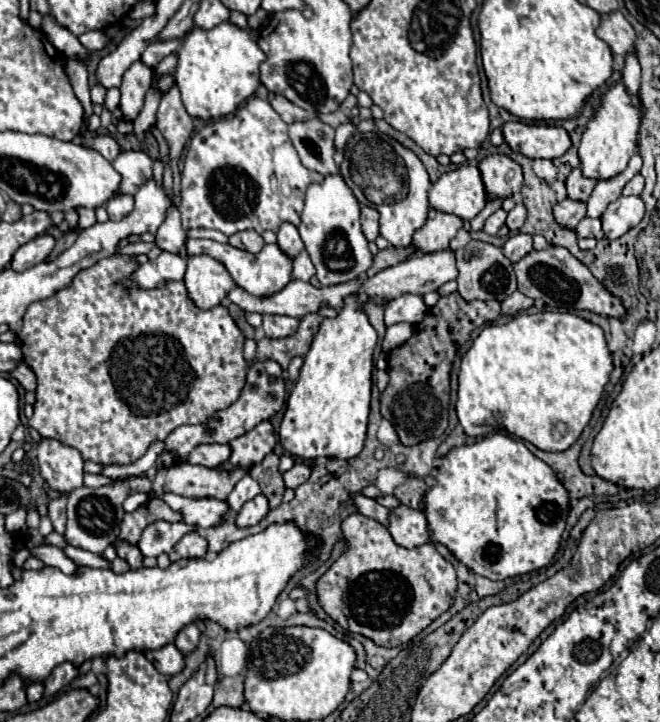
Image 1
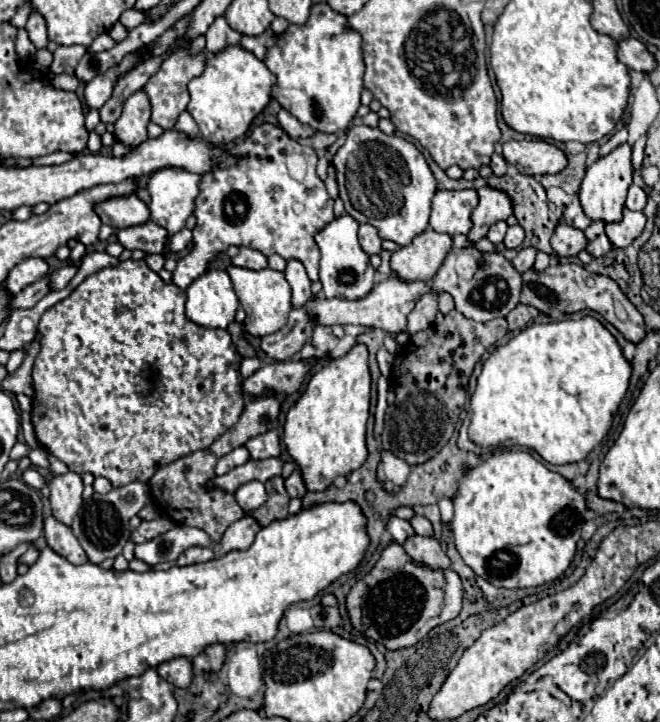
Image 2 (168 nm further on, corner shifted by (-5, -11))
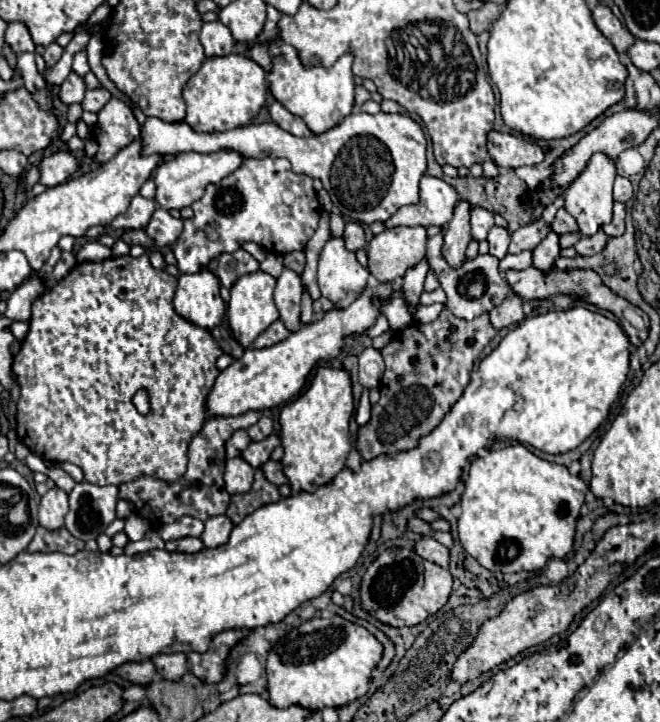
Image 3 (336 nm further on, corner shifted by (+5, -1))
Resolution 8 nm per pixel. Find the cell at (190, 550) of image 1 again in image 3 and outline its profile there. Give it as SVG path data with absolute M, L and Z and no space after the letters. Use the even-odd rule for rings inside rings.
M179 538L179 540L171 540L165 546L169 552L199 552L203 550L203 542L201 538Z

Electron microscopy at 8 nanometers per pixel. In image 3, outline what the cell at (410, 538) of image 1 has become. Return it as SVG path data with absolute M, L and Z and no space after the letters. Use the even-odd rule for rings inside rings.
M423 536L421 540L417 540L415 542L415 552L421 558L425 558L429 562L435 562L435 564L439 564L443 568L447 568L447 564L449 564L449 548L445 548L443 544L439 544L431 536Z

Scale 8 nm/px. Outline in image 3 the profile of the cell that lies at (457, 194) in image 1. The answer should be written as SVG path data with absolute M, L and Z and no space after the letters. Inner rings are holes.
M423 176L421 178L421 200L413 206L401 208L389 222L387 228L393 226L445 226L453 218L453 208L459 200L457 190L441 178Z

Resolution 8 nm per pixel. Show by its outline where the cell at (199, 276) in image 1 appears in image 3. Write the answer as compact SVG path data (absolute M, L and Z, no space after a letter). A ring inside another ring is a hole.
M209 270L181 274L175 292L175 312L185 320L213 330L225 316L225 302L219 294L221 282Z

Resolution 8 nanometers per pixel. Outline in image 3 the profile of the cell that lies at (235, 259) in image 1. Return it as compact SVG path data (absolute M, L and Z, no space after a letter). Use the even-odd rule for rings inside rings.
M263 270L251 272L241 276L233 286L231 286L231 300L227 304L227 318L229 326L237 338L237 342L243 348L249 348L249 344L269 326L279 318L279 310L273 300L273 288L275 288L275 278Z

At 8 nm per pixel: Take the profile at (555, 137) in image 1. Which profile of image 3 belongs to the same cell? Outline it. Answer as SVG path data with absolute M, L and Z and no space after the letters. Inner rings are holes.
M491 130L487 138L487 148L495 164L505 166L505 168L535 166L545 160L543 150L521 134L507 134L507 132Z

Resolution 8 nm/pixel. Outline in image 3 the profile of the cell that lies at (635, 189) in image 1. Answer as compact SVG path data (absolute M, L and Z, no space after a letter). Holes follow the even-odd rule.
M617 176L615 178L615 186L613 186L613 198L617 202L627 202L631 196L633 196L633 186L631 186L629 178Z

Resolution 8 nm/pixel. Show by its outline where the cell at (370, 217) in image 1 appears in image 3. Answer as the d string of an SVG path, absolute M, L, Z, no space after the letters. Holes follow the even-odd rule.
M349 222L345 226L345 232L343 232L343 238L345 238L345 246L349 250L359 250L359 248L365 248L367 246L367 240L365 240L365 230L361 224L357 222Z

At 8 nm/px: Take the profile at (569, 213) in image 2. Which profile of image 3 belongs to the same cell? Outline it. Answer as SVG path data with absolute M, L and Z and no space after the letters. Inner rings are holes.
M559 208L555 220L551 222L551 228L557 234L567 234L567 232L575 232L577 230L577 222L575 222L575 218L565 208Z

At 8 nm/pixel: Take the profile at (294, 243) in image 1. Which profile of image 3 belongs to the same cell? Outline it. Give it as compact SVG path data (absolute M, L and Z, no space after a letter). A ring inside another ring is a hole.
M283 268L281 276L277 278L277 286L275 286L275 304L279 308L281 320L289 326L291 332L301 328L299 324L301 294L303 294L301 276L293 272L291 268Z

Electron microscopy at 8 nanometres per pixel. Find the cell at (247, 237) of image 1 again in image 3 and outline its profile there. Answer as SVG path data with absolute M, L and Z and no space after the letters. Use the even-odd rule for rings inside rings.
M235 250L231 254L221 254L219 256L219 268L217 268L217 276L221 278L221 284L225 288L233 286L233 282L241 276L241 274L249 274L253 270L259 268L259 262L245 250Z

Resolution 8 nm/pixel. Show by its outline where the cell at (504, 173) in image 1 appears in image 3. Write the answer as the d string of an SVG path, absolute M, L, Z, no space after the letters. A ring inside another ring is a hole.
M459 200L455 206L453 220L447 226L445 232L445 258L453 262L453 266L461 266L465 260L465 248L471 242L471 226L469 226L469 214L473 204L467 200Z

